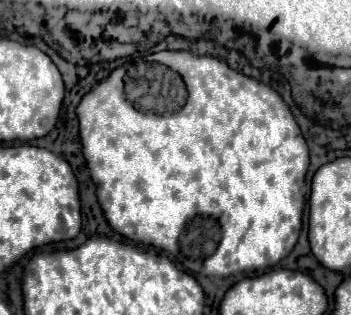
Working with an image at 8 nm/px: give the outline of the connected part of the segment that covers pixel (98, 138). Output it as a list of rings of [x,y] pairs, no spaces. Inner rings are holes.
[[[157,52],[128,62],[128,88],[124,88],[124,68],[114,70],[80,100],[76,114],[88,172],[96,184],[104,216],[118,234],[164,250],[186,270],[202,276],[266,270],[284,260],[296,246],[302,230],[302,186],[310,152],[290,108],[270,86],[210,56]],[[172,112],[176,112],[174,120],[160,120],[160,116],[172,116]],[[246,128],[250,128],[250,138],[244,136]]]

